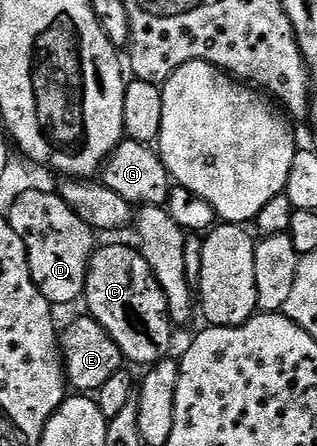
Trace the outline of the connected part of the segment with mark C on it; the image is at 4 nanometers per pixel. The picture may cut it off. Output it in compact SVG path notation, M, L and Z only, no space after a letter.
M115 243L112 247L102 247L92 254L87 267L85 304L91 310L88 311L90 318L98 321L109 337L113 337L128 364L154 365L168 358L172 354L171 315L145 257L134 246L122 247Z

